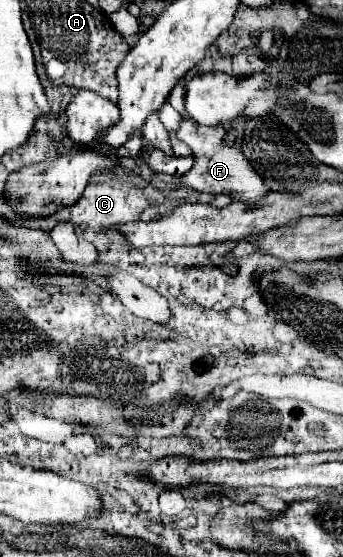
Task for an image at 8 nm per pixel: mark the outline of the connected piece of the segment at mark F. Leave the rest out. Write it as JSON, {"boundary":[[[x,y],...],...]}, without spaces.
{"boundary":[[[183,118],[177,128],[177,138],[185,142],[195,158],[193,167],[183,176],[183,182],[195,190],[207,192],[207,194],[231,194],[237,202],[257,202],[261,200],[269,190],[263,186],[261,176],[253,170],[249,160],[243,156],[241,148],[235,144],[225,142],[227,130],[223,126],[201,126],[197,122],[191,122],[189,118]]]}

